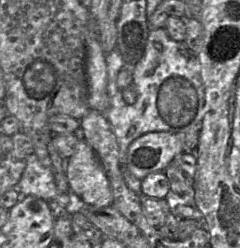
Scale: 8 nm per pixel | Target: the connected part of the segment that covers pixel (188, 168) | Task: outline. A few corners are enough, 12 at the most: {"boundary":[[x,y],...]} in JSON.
{"boundary":[[181,152],[164,169],[170,190],[194,188],[197,158]]}

